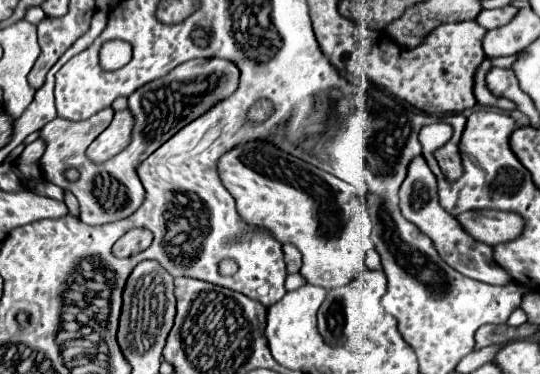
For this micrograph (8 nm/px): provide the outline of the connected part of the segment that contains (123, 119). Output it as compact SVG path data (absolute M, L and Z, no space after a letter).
M129 110L117 112L111 120L111 124L91 142L87 148L87 156L93 162L103 162L117 152L121 152L129 144L129 132L133 126L133 116Z

